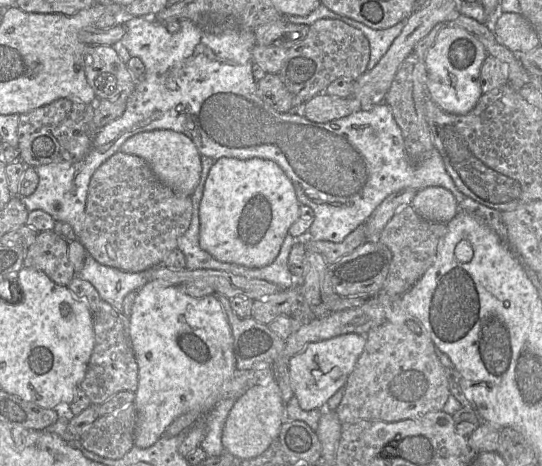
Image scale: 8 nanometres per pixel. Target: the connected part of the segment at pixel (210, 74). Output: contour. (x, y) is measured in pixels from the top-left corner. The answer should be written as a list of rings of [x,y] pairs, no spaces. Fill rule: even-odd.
[[[133,17],[123,24],[125,34],[116,44],[124,46],[130,56],[138,57],[143,62],[144,76],[136,79],[136,88],[127,98],[123,114],[98,130],[91,148],[81,160],[35,167],[39,177],[38,186],[31,195],[20,197],[29,212],[43,210],[55,221],[68,223],[79,239],[93,173],[118,152],[127,139],[141,132],[159,129],[184,134],[195,144],[201,156],[215,161],[221,157],[241,160],[256,157],[276,162],[291,180],[300,204],[309,206],[314,212],[313,223],[307,231],[307,237],[313,240],[343,241],[355,228],[366,222],[386,197],[401,189],[420,191],[441,186],[452,192],[458,203],[467,198],[456,187],[441,154],[435,148],[421,166],[413,167],[408,162],[401,129],[387,103],[382,102],[370,110],[360,110],[325,123],[313,122],[295,112],[278,112],[258,95],[258,81],[252,74],[252,50],[256,44],[254,31],[232,30],[212,34],[202,31],[190,20],[181,20],[179,24],[180,29],[176,33],[168,32],[155,17]]]

